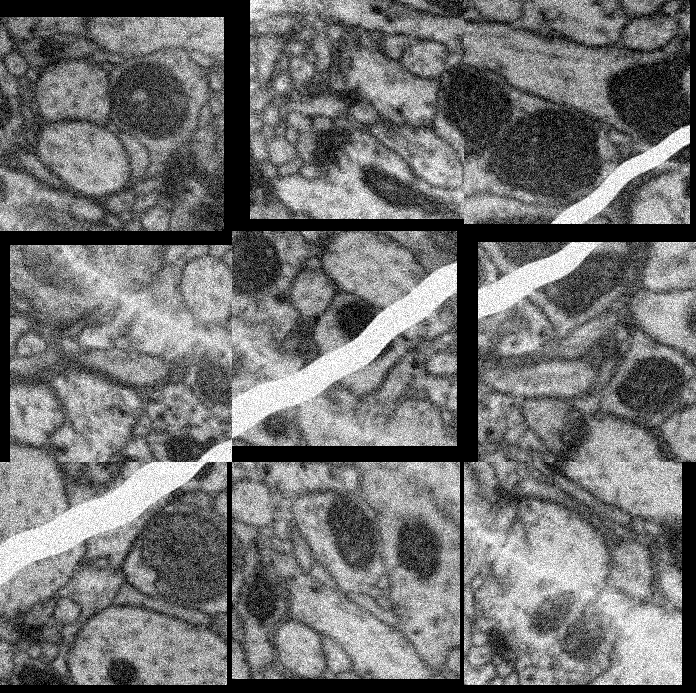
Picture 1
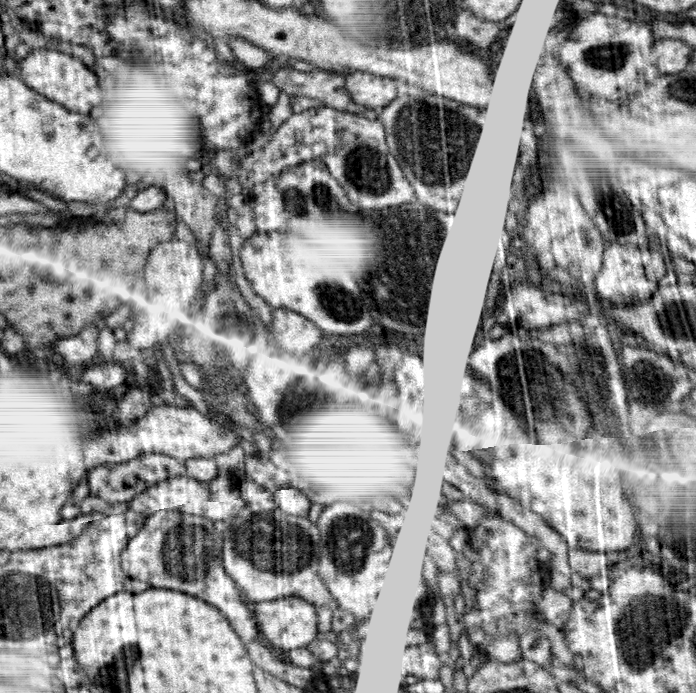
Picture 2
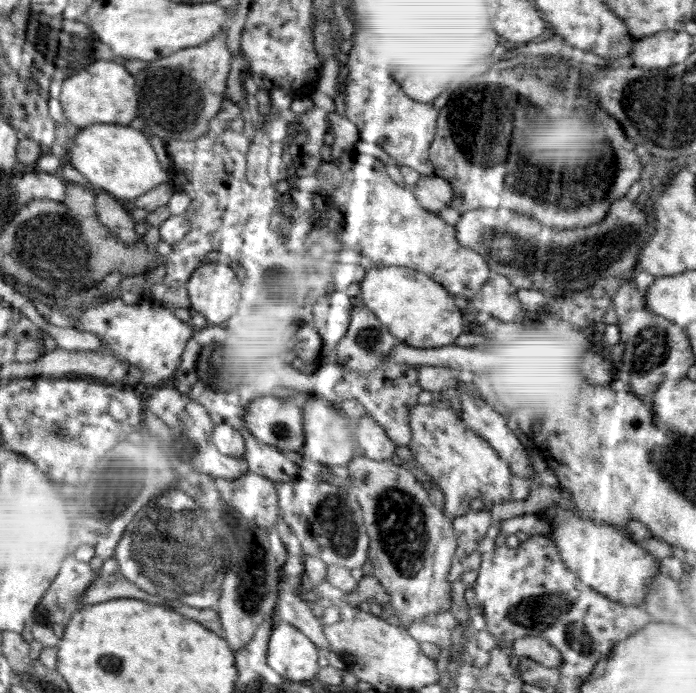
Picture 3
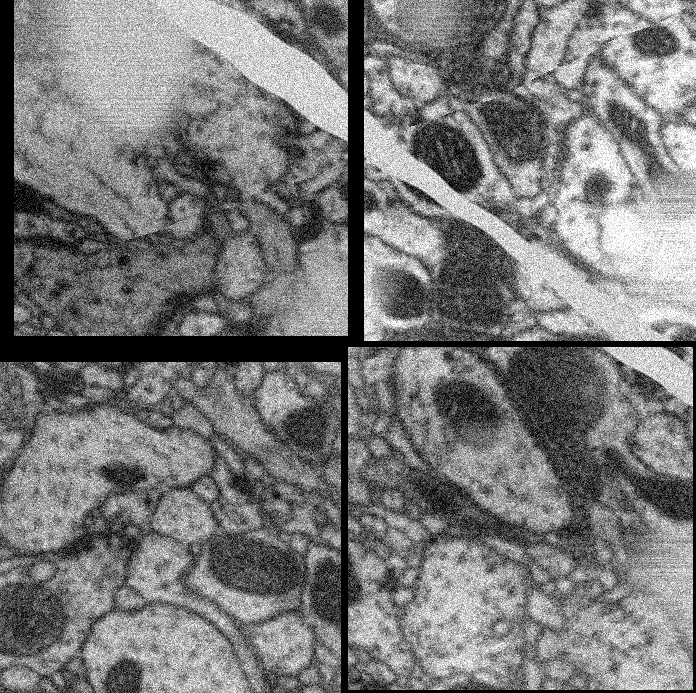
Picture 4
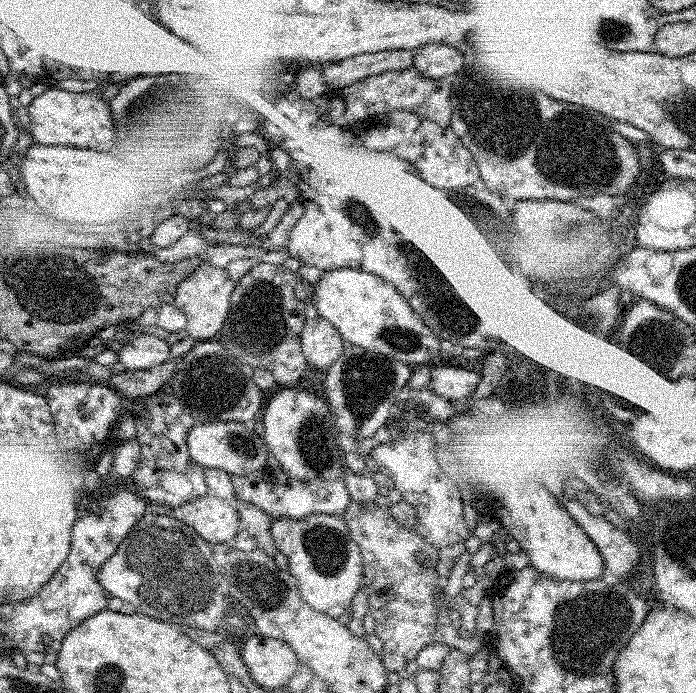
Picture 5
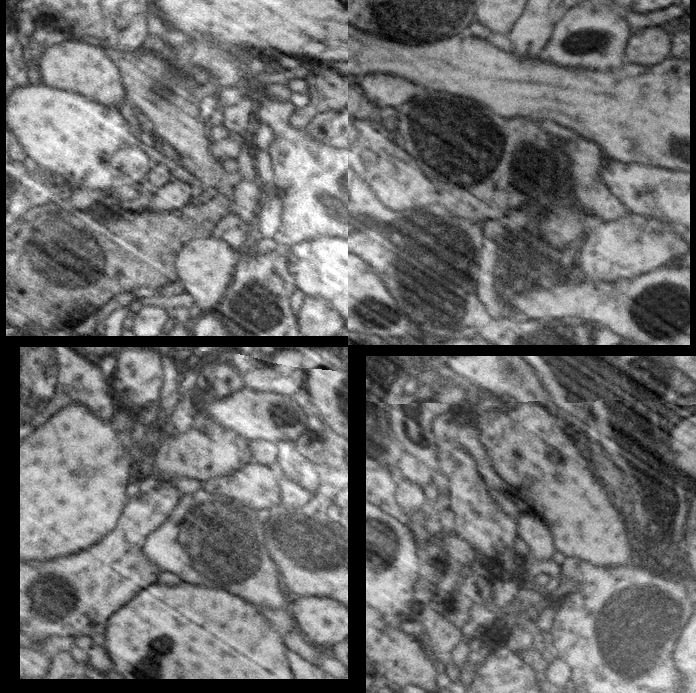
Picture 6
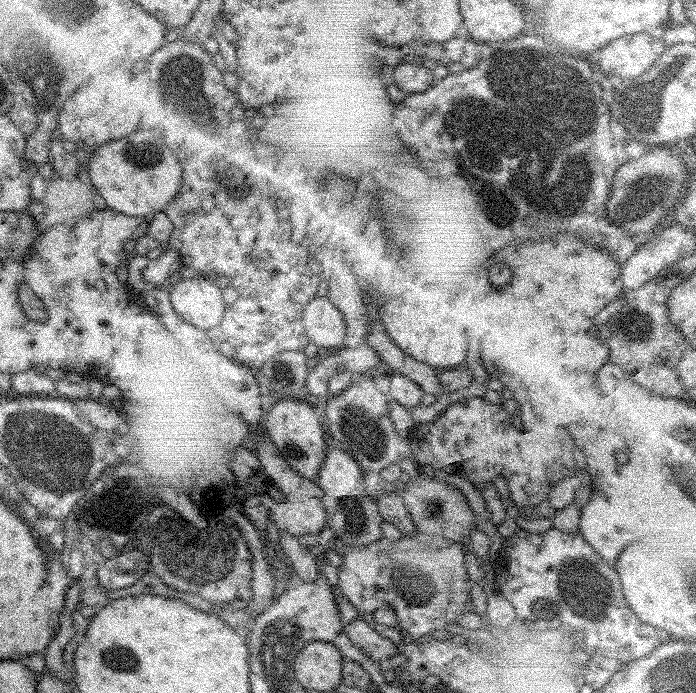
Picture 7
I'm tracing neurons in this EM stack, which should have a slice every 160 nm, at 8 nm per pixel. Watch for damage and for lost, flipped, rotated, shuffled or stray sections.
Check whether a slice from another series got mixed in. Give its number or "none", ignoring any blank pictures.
none

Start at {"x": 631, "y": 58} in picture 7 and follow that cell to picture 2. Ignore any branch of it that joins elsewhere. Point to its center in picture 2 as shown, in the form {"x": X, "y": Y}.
{"x": 669, "y": 56}

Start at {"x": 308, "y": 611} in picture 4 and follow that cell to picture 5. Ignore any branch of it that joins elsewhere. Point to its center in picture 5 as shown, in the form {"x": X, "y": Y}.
{"x": 328, "y": 566}

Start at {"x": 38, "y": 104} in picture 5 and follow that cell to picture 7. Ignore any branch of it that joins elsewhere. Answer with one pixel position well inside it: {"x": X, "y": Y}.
{"x": 99, "y": 112}

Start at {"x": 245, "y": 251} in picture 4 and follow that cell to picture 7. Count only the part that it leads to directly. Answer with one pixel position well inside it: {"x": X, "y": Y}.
{"x": 197, "y": 300}

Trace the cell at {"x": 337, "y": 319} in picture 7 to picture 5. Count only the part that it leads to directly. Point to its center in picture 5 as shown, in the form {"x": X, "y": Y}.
{"x": 322, "y": 345}

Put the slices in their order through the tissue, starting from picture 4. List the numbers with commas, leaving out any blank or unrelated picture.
4, 2, 6, 5, 1, 3, 7

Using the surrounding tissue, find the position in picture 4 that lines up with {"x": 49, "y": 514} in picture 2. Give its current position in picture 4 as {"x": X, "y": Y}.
{"x": 78, "y": 525}

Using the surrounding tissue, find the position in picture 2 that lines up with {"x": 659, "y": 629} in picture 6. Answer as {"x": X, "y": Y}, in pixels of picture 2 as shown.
{"x": 668, "y": 626}

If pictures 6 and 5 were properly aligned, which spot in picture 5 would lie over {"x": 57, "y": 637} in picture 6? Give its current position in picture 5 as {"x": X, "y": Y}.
{"x": 12, "y": 659}

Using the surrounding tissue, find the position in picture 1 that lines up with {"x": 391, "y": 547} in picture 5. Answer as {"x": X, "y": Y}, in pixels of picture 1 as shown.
{"x": 420, "y": 538}

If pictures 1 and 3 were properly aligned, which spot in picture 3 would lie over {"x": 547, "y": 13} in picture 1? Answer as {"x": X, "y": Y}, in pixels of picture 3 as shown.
{"x": 565, "y": 32}

